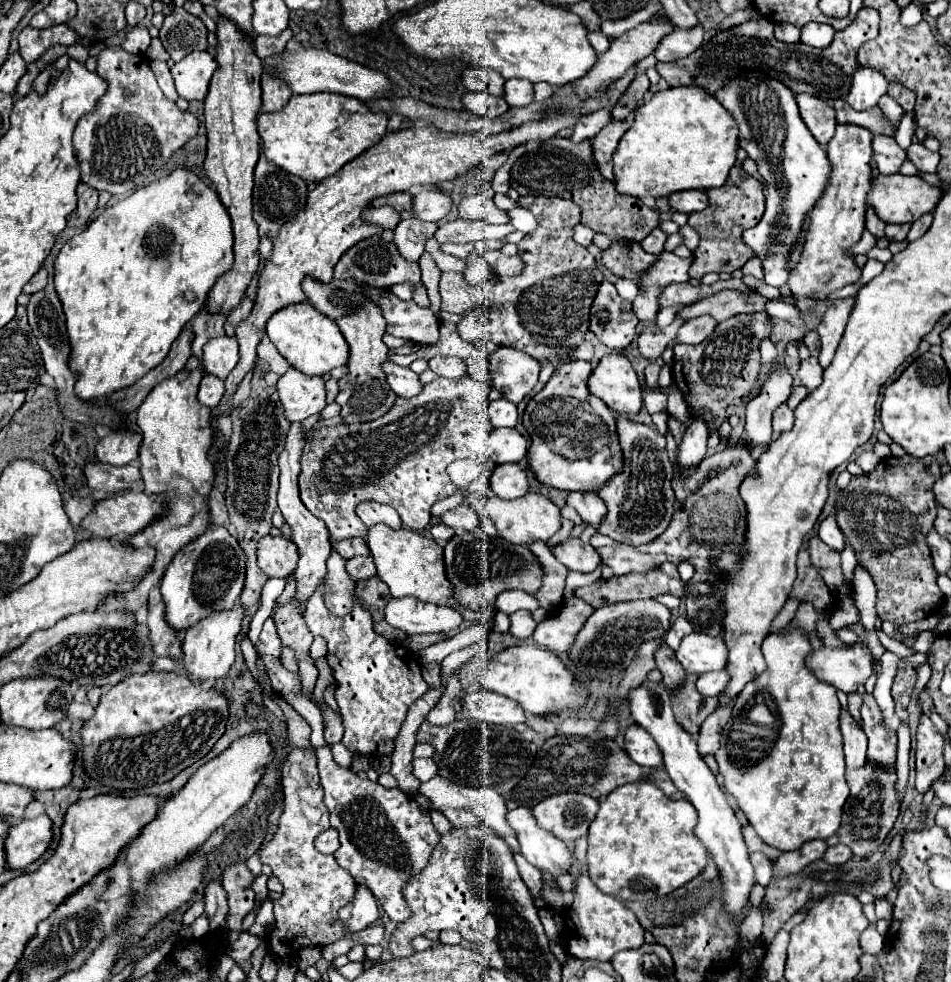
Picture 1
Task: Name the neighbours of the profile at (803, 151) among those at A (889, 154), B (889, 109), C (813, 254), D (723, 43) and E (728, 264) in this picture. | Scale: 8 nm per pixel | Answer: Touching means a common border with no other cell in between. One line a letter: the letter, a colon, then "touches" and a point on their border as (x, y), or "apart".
A: apart
B: apart
C: touches (828, 183)
D: touches (760, 75)
E: touches (757, 222)

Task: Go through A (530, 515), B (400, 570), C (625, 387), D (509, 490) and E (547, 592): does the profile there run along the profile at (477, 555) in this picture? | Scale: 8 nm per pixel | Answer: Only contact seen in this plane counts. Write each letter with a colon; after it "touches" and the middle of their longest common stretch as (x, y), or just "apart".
A: touches (512, 543)
B: touches (451, 585)
C: apart
D: apart
E: touches (541, 565)

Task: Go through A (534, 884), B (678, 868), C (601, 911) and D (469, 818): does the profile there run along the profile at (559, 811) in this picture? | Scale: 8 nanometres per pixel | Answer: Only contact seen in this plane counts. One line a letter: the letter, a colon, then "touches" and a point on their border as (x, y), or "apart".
A: apart
B: touches (594, 817)
C: apart
D: apart

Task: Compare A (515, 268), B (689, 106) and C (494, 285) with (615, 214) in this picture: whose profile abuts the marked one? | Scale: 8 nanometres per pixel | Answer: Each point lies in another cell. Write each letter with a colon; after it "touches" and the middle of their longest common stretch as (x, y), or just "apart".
A: apart
B: touches (623, 193)
C: touches (560, 198)

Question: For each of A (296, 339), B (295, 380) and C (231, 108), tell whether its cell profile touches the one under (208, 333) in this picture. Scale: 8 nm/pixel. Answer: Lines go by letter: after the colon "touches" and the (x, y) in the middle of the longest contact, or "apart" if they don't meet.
A: apart
B: apart
C: touches (214, 313)

